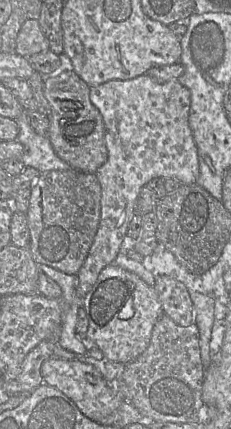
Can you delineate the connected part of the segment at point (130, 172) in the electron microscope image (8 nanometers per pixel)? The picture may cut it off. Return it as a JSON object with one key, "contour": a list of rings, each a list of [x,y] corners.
{"contour":[[[147,74],[130,80],[110,80],[90,87],[90,101],[103,118],[108,159],[95,172],[101,186],[101,214],[97,233],[77,274],[76,291],[82,302],[100,272],[114,263],[135,215],[135,204],[141,188],[156,178],[177,178],[183,184],[194,185],[200,174],[198,150],[189,124],[191,93],[179,80],[158,82]]]}

